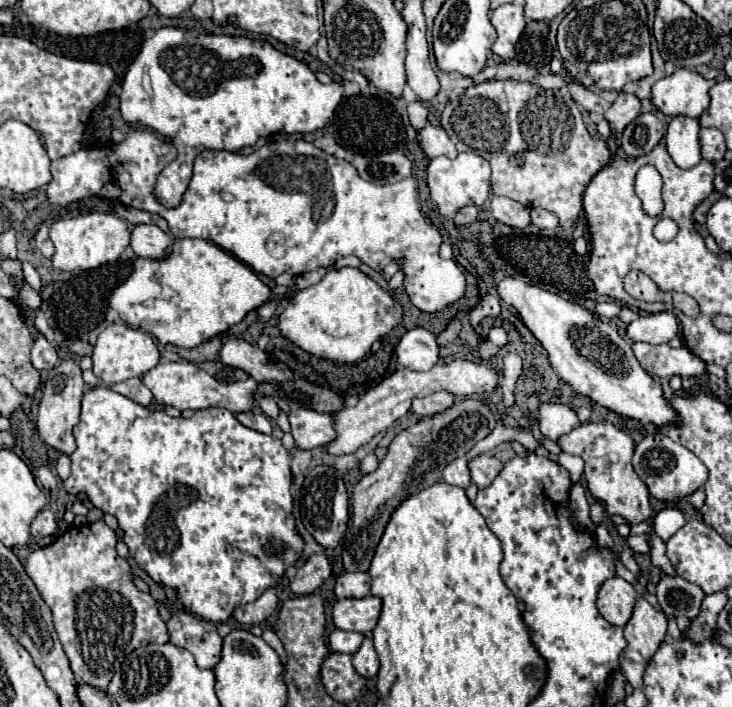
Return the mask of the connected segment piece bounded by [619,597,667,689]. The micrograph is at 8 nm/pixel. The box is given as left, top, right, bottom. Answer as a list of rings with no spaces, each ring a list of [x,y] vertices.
[[[641,597],[635,603],[633,617],[625,625],[627,647],[619,657],[621,671],[635,689],[641,689],[645,665],[653,657],[657,647],[663,643],[665,633],[667,633],[665,613],[655,609],[649,601]]]

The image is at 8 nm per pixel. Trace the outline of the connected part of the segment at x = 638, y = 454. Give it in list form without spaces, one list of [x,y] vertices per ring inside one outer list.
[[[651,433],[643,437],[643,441],[635,447],[633,467],[649,487],[649,493],[661,501],[675,501],[679,497],[691,495],[693,491],[705,485],[709,473],[707,467],[687,447],[675,443],[671,437],[665,437],[663,433]]]

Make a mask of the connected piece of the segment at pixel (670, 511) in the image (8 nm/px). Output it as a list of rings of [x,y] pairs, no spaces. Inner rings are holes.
[[[667,507],[659,511],[659,537],[667,541],[673,533],[677,533],[685,525],[685,515],[681,509]]]

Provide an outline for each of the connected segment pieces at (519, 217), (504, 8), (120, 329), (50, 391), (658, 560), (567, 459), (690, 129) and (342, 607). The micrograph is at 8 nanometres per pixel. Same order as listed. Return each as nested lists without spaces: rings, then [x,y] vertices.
[[[493,197],[491,201],[491,215],[509,225],[509,227],[517,227],[517,229],[525,229],[531,225],[531,215],[529,215],[529,207],[509,199],[509,197]]]
[[[501,5],[491,13],[491,25],[497,31],[497,41],[493,45],[493,55],[511,61],[515,57],[515,45],[525,29],[523,7],[521,5]]]
[[[123,321],[109,325],[105,331],[99,333],[95,349],[93,349],[93,373],[101,379],[103,385],[127,381],[131,377],[141,377],[145,371],[153,369],[159,363],[159,349],[153,337],[141,329],[133,329]]]
[[[67,359],[61,361],[55,369],[49,371],[43,397],[39,401],[39,415],[37,415],[37,433],[43,443],[53,447],[61,455],[71,455],[75,451],[75,439],[73,439],[73,427],[79,421],[79,409],[81,409],[81,397],[85,391],[85,383],[81,379],[81,369],[75,361]]]
[[[651,533],[651,559],[653,559],[653,563],[655,563],[657,567],[661,567],[665,573],[675,575],[675,569],[671,567],[669,559],[665,557],[665,543],[663,543],[655,533]]]
[[[559,453],[559,463],[569,471],[571,483],[577,483],[577,481],[581,479],[581,473],[583,473],[583,459],[571,457],[569,453]]]
[[[675,117],[667,129],[667,151],[673,163],[681,169],[695,167],[701,157],[701,141],[699,141],[699,121],[691,117]]]
[[[377,597],[365,599],[339,599],[333,605],[333,623],[343,631],[359,631],[369,635],[377,625],[381,601]]]

